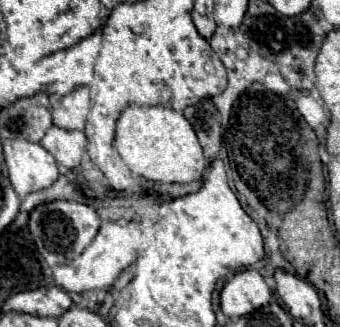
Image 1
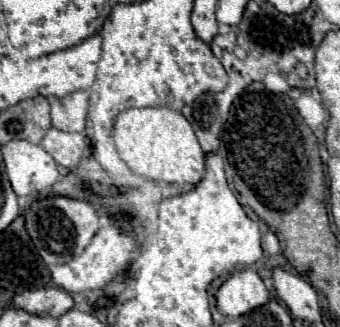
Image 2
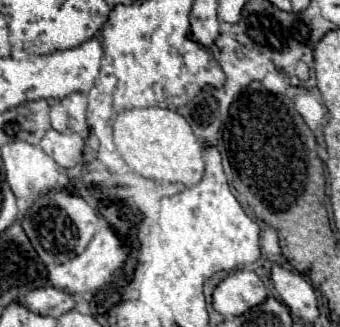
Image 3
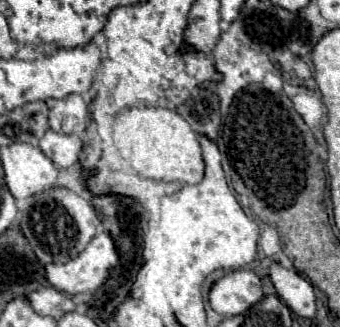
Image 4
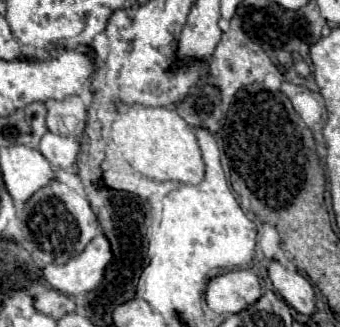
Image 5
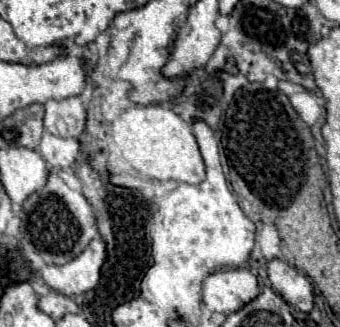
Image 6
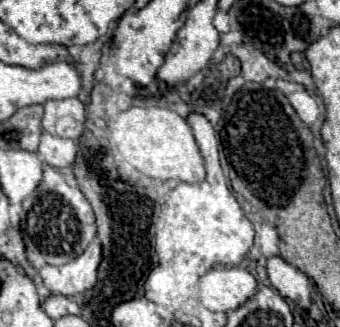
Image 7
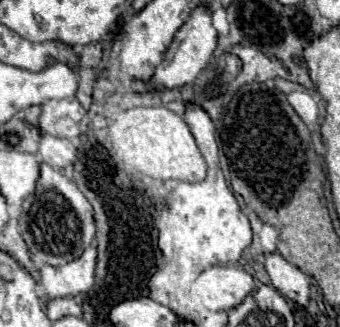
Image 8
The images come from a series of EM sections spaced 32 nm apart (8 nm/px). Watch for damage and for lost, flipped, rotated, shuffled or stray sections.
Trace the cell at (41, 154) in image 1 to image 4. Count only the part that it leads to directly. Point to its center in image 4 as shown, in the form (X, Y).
(29, 171)

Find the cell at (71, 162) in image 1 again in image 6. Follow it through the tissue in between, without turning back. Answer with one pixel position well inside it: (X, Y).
(60, 153)

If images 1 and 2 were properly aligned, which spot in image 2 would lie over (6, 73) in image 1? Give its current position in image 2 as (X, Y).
(6, 73)

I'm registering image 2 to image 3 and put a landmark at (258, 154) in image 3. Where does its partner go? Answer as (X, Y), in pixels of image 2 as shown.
(258, 154)

